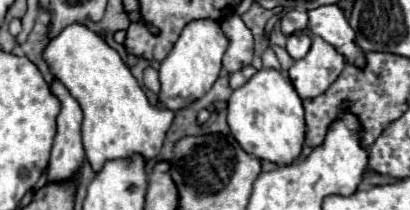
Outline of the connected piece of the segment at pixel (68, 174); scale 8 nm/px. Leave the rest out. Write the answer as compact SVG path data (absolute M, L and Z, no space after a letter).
M59 79L51 81L51 93L61 101L61 113L57 117L57 135L51 149L47 179L67 181L79 175L85 157L81 141L83 111Z

